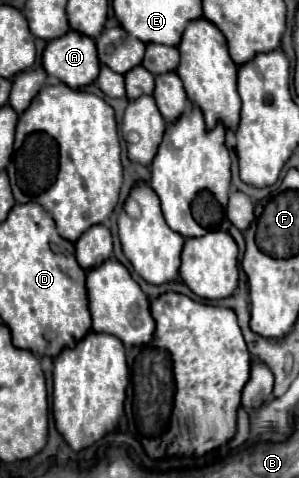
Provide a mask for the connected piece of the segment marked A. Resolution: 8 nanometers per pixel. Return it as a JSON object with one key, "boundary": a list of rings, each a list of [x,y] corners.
{"boundary":[[[70,30],[46,44],[42,54],[44,70],[70,88],[82,88],[96,80],[100,70],[96,44],[92,38]]]}

